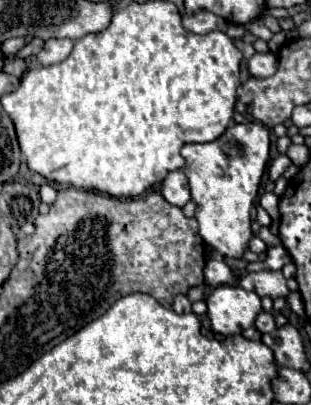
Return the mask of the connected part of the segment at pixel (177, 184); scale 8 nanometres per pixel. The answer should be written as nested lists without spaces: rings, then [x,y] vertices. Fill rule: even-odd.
[[[174,170],[170,172],[164,182],[162,182],[162,196],[174,204],[174,206],[184,206],[190,200],[190,188],[188,188],[188,180],[186,174],[182,170]]]

